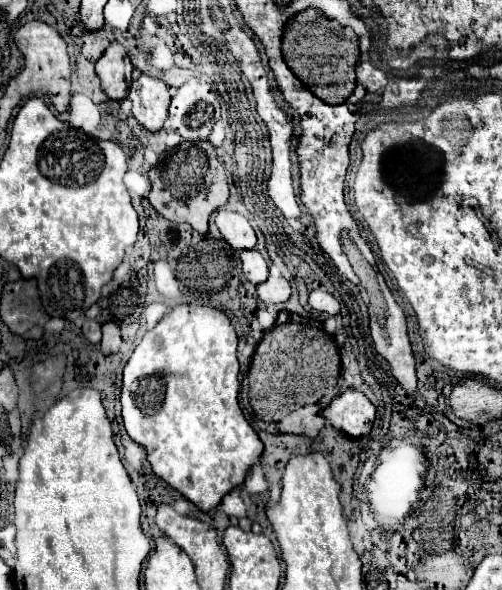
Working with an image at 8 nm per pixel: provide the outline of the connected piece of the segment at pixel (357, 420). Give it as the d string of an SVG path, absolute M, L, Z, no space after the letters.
M344 389L324 409L324 417L330 419L340 433L348 437L362 437L372 429L376 407L362 391Z

